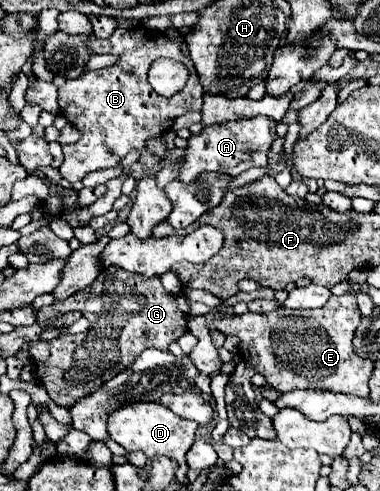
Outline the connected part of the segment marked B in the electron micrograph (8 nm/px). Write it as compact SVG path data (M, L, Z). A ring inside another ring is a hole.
M117 27L111 37L97 39L93 33L89 35L87 43L91 53L111 53L117 57L117 63L105 67L101 71L85 71L77 79L67 79L59 87L59 109L69 119L69 123L77 125L83 119L83 135L73 145L63 145L65 161L59 167L63 179L77 183L83 175L105 169L105 167L119 167L121 159L131 151L141 151L141 163L153 169L159 159L145 151L145 141L157 135L163 135L171 129L173 119L187 111L201 109L203 103L203 87L199 85L199 75L193 67L193 61L181 53L181 41L169 39L161 31L151 31L147 27L123 29ZM157 57L169 57L175 61L185 63L189 69L189 81L185 89L175 93L173 97L161 97L153 91L147 83L147 71Z

